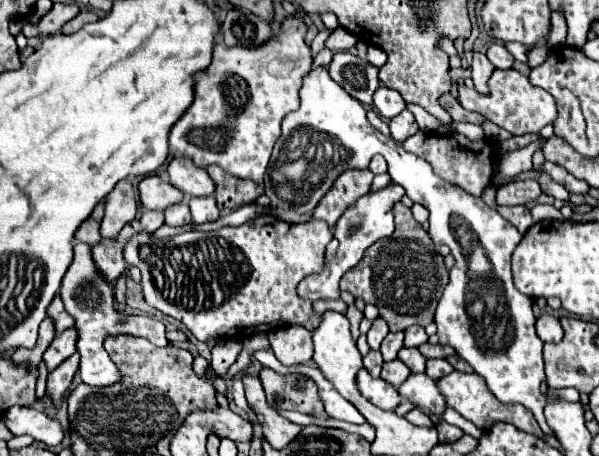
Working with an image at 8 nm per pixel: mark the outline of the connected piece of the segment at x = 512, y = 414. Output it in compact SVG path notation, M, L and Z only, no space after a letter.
M451 372L447 376L443 376L441 380L437 380L437 388L439 392L445 396L447 400L447 406L455 408L463 418L467 418L469 422L473 422L477 428L481 428L483 432L487 432L495 422L509 422L513 426L517 426L519 430L523 432L529 432L533 436L539 436L539 438L545 438L545 434L541 432L537 420L533 418L533 414L525 408L525 406L519 406L519 404L503 404L499 402L491 390L487 388L487 384L483 382L483 378L479 378L479 374L465 374L465 372Z

